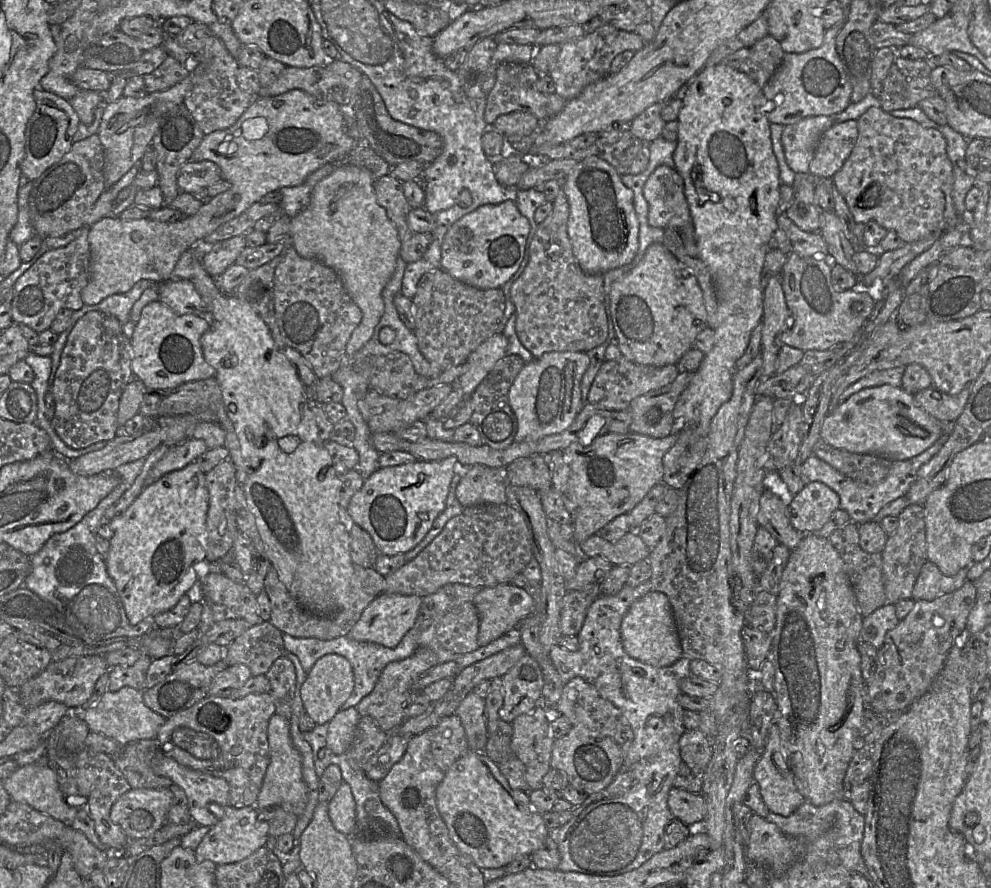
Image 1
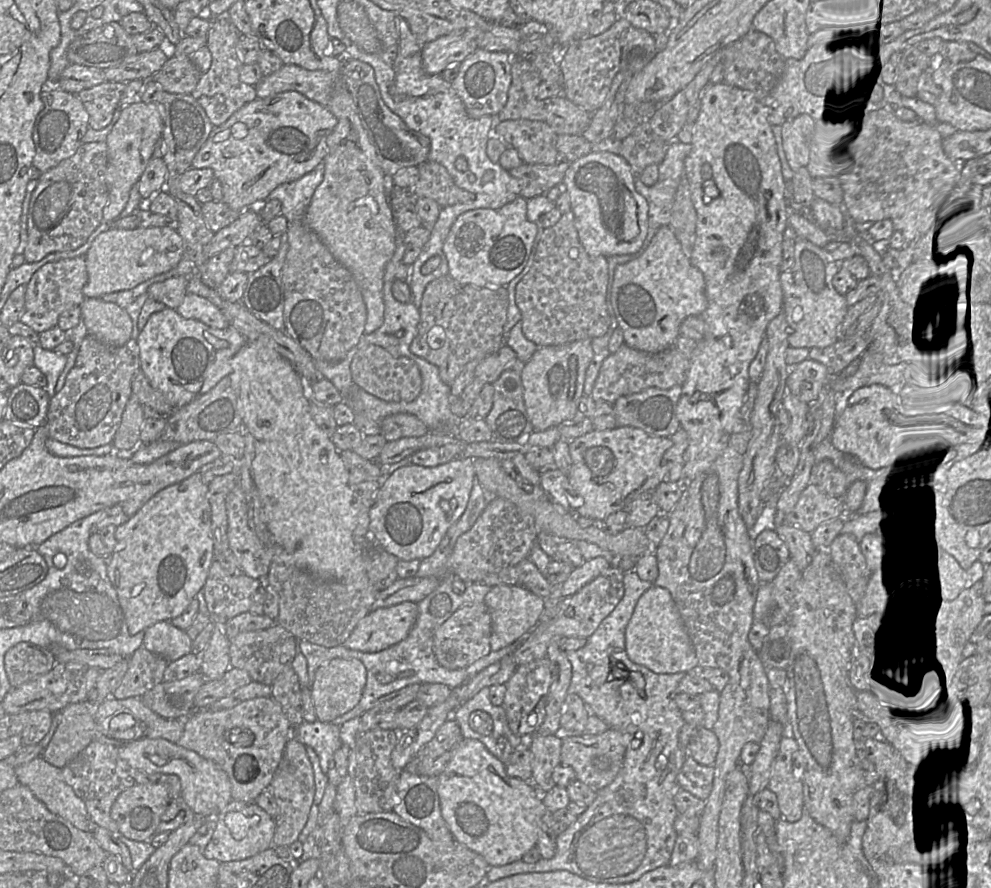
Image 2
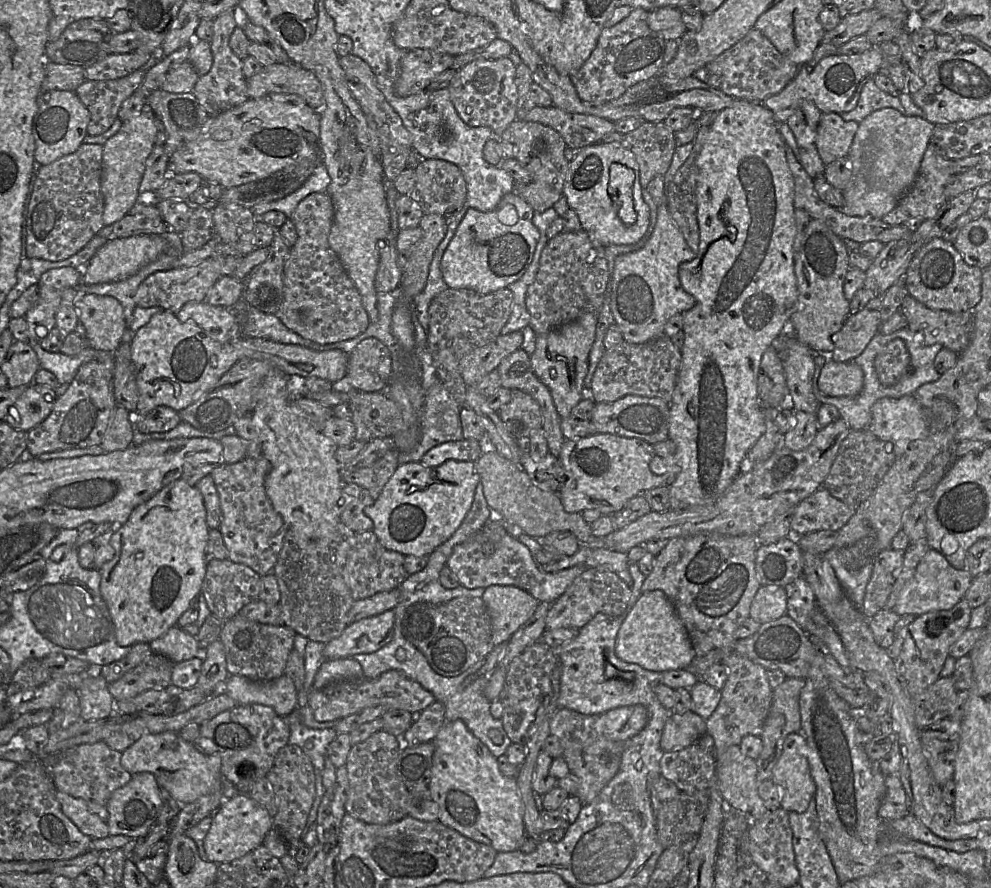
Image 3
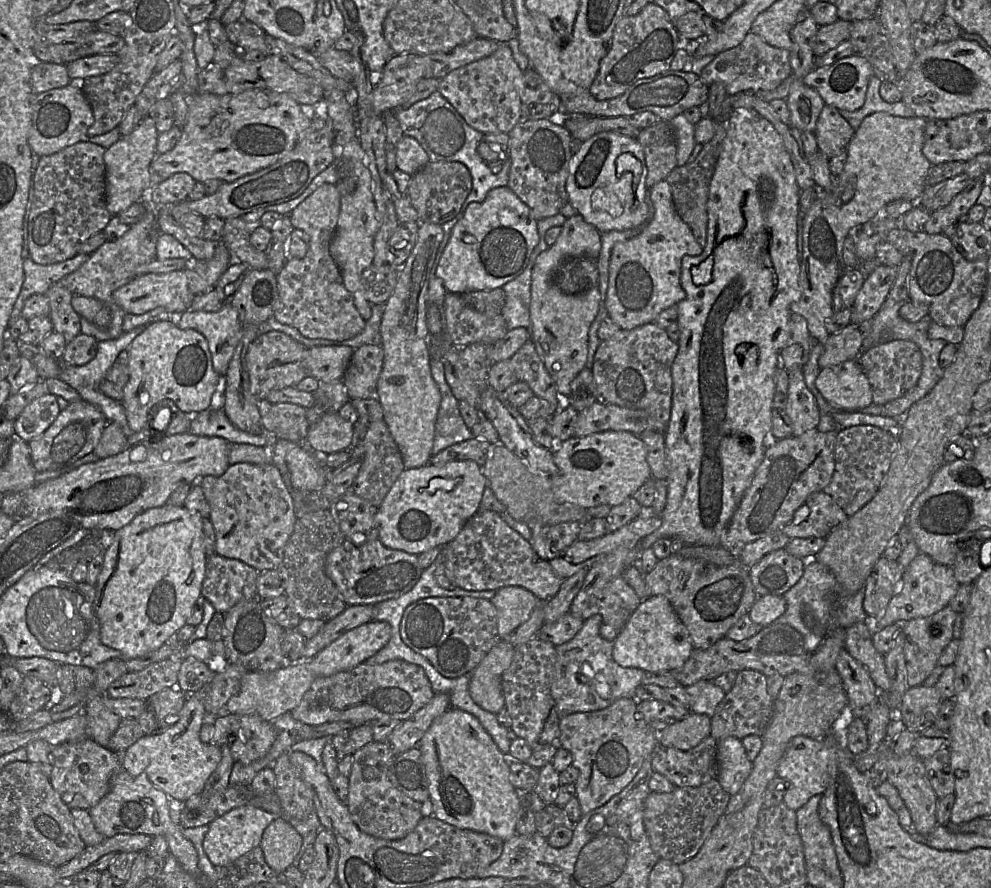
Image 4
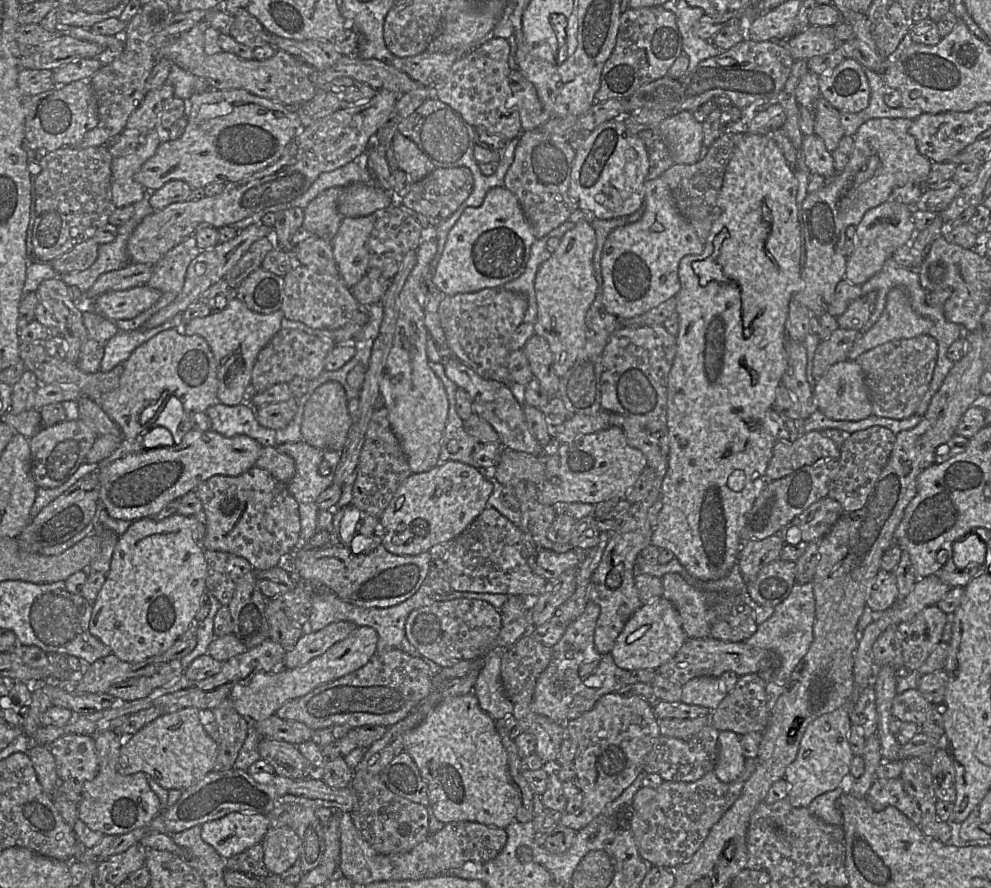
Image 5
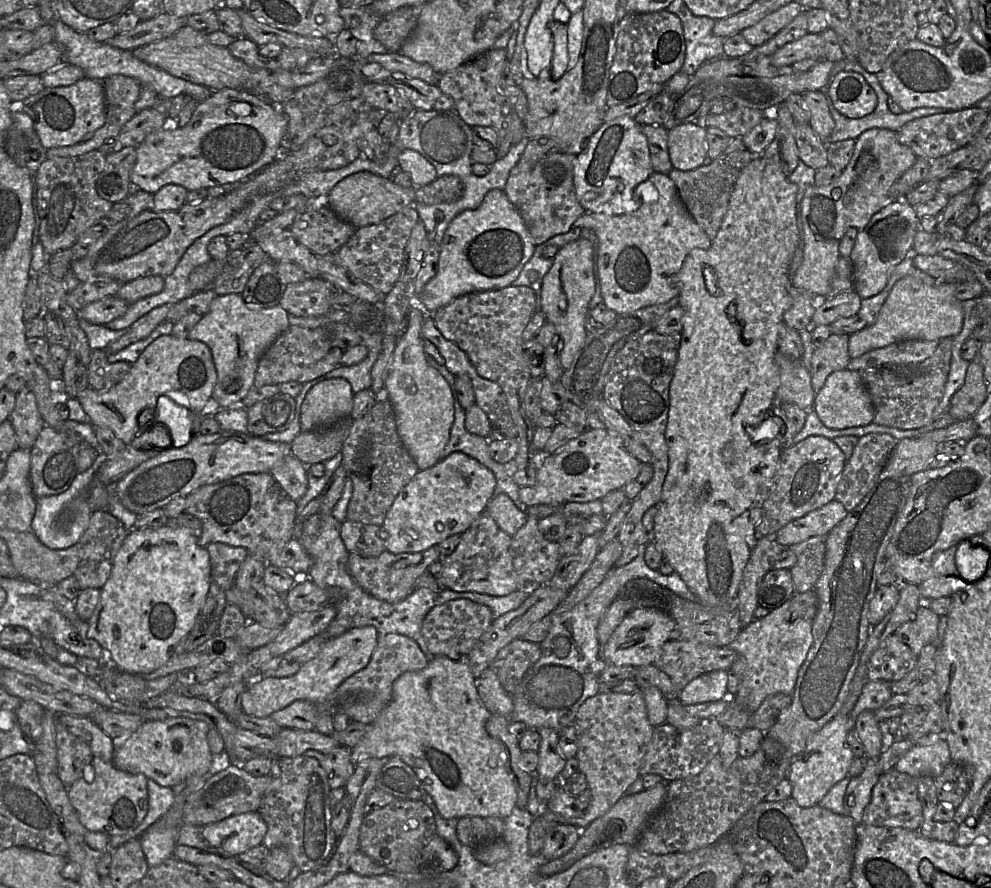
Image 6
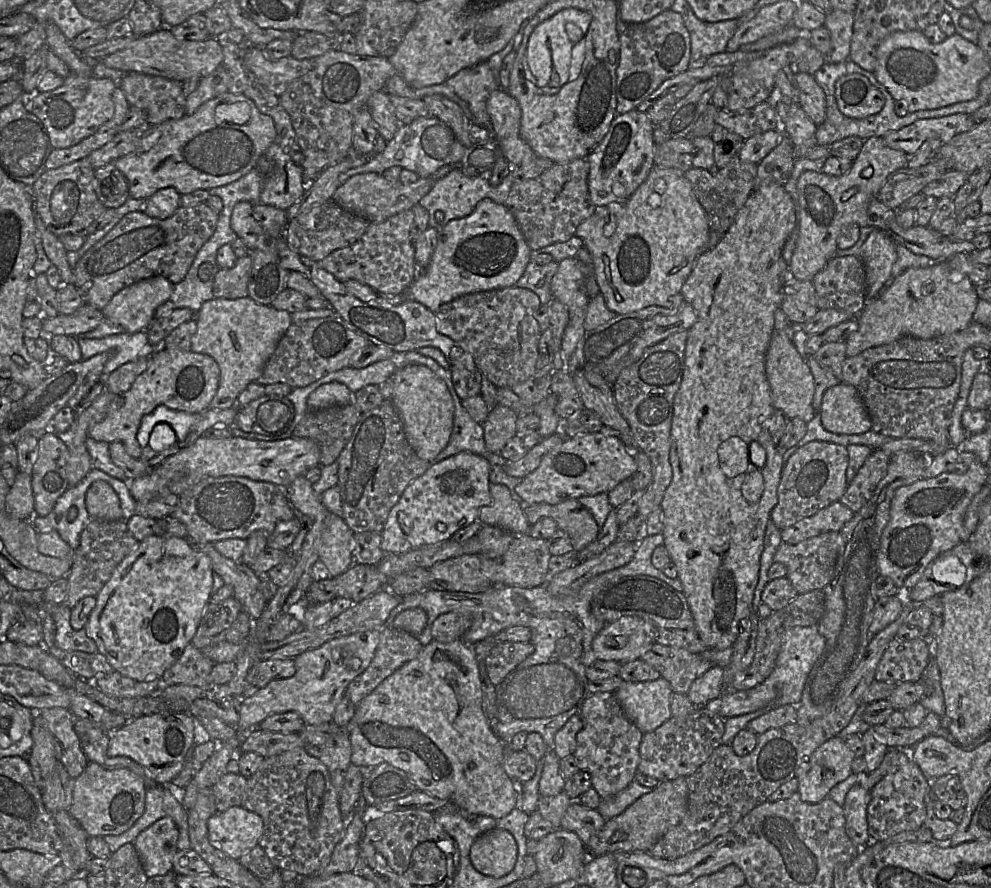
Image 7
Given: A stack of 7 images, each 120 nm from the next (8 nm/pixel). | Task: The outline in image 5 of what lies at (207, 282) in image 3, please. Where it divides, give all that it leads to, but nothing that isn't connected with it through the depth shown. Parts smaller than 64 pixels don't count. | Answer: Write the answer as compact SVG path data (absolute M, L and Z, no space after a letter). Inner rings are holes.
M148 285L107 292L95 299L94 312L114 322L133 319L153 306L160 297L161 292Z

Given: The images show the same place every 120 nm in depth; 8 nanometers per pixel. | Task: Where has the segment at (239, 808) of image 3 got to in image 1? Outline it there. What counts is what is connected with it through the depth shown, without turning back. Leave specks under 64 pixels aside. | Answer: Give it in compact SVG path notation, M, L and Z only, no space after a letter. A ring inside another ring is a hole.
M229 805L224 807L223 811L223 818L211 827L195 849L198 862L210 860L216 865L239 862L266 844L269 836L269 821L262 818L255 806L237 808Z

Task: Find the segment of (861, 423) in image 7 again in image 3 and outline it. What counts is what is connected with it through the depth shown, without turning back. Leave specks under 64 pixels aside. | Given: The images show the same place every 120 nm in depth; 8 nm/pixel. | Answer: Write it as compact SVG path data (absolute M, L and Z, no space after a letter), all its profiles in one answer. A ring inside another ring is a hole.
M828 359L817 377L819 390L830 397L853 397L864 385L864 374L854 361L835 362Z

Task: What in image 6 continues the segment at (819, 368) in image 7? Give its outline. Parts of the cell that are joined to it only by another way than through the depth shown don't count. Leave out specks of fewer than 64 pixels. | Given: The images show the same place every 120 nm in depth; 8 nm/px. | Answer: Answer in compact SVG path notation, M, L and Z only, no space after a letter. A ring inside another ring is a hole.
M831 334L820 348L815 349L812 356L811 382L816 394L831 373L847 369L851 360L848 347L849 335Z

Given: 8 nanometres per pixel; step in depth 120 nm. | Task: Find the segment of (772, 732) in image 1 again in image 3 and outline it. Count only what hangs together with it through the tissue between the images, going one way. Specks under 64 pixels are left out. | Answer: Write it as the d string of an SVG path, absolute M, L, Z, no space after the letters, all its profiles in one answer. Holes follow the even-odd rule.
M791 733L772 771L770 780L779 787L781 808L787 812L805 812L814 798L816 785L806 755L805 737L801 733Z

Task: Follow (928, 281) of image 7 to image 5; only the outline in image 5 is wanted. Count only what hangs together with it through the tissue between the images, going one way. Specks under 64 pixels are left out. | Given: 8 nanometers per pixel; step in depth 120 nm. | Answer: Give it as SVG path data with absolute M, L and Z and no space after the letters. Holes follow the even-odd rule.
M903 286L894 287L887 295L886 306L879 320L869 330L861 332L849 352L848 359L855 361L863 353L893 340L928 335L931 327L932 322L929 319L913 310L907 288Z

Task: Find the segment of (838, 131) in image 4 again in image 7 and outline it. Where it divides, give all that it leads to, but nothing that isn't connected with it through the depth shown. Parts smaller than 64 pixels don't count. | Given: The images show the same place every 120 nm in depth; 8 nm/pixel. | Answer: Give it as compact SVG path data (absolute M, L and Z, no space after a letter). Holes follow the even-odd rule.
M798 72L796 81L799 88L799 105L807 116L817 125L826 118L826 97L813 75Z

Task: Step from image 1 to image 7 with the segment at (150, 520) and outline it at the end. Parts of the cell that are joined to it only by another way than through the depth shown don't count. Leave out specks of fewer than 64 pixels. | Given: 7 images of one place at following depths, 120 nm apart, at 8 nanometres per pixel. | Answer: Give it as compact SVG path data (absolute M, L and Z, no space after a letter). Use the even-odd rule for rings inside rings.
M148 536L122 559L96 595L96 605L84 626L86 635L95 641L98 651L120 674L137 681L161 678L197 630L211 597L212 574L210 558L196 551L188 538Z

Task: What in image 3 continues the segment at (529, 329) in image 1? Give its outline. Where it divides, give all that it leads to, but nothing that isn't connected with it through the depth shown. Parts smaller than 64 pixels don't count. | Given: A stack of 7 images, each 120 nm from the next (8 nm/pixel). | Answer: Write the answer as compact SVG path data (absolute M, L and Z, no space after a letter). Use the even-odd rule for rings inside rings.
M584 230L562 231L548 239L535 279L527 290L525 304L530 316L529 327L537 336L572 322L585 312L598 314L607 283L605 247L593 241Z

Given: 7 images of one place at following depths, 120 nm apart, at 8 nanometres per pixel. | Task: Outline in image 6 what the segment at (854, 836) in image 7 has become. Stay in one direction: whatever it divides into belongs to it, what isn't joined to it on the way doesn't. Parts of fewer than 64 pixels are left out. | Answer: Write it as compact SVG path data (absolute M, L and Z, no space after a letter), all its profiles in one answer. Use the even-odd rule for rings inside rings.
M866 758L865 760L866 766L863 772L851 777L844 798L846 815L852 818L858 827L864 824L864 811L871 801L873 788L882 775L879 758Z

